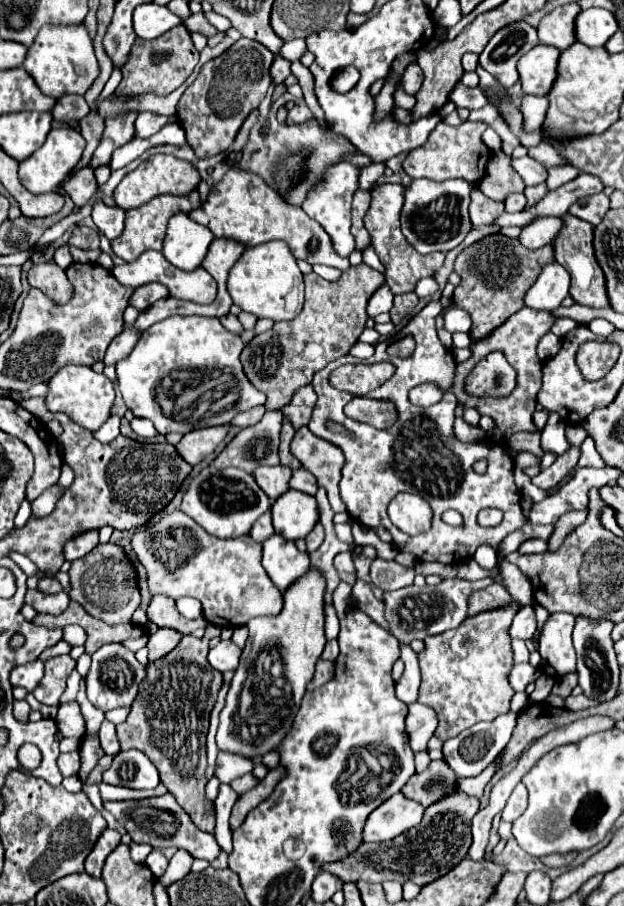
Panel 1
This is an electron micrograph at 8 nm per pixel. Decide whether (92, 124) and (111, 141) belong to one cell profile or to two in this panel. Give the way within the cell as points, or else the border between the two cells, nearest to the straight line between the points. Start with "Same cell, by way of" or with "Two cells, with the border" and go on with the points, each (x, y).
Two cells, with the border (89, 166), (93, 153), (97, 150), (97, 147), (99, 147), (99, 143), (101, 143), (103, 133), (105, 132), (104, 120)

